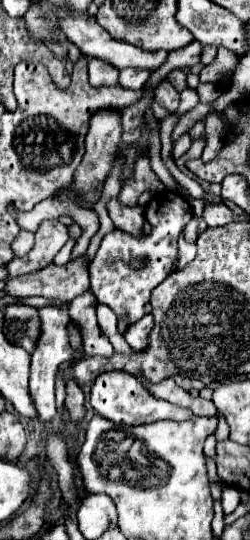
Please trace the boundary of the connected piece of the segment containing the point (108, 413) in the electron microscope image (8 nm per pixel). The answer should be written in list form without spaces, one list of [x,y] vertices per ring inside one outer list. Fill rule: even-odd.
[[[118,370],[106,372],[94,380],[92,390],[90,390],[90,404],[98,416],[102,416],[114,424],[124,424],[124,426],[150,424],[150,422],[158,422],[158,420],[188,420],[192,416],[190,408],[180,408],[176,404],[170,404],[162,398],[152,396],[136,376],[118,372]]]

